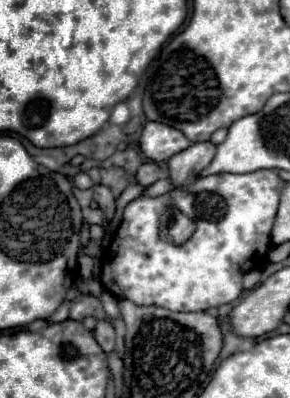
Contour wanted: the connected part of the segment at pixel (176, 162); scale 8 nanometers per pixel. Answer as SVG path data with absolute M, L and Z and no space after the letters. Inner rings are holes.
M198 142L190 148L174 154L168 160L168 178L174 188L184 186L188 180L196 178L214 158L216 146L212 142Z

